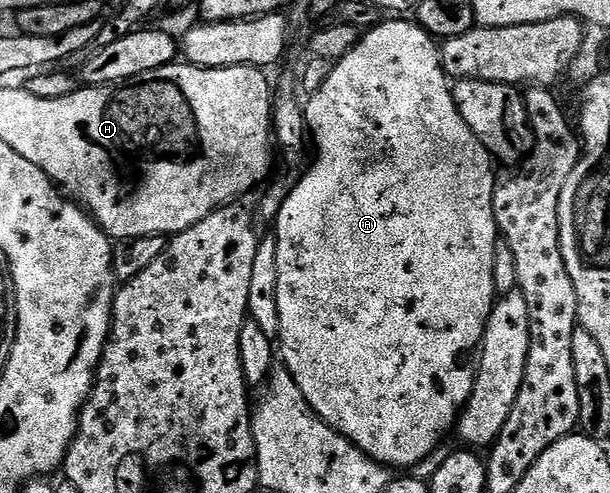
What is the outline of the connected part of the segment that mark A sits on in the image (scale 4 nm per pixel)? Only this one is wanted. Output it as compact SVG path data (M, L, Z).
M386 18L382 24L363 31L358 45L352 50L348 50L348 54L344 54L344 58L336 61L331 67L324 86L320 86L320 90L316 90L307 99L310 101L305 101L304 111L308 136L312 141L313 151L314 148L318 151L318 157L315 160L313 157L312 163L302 176L302 180L294 187L292 194L288 194L288 198L284 202L276 221L276 227L278 227L278 233L276 233L278 241L276 246L276 274L278 275L276 306L280 310L280 330L276 337L276 348L280 353L281 363L290 371L292 378L296 378L296 386L300 386L300 394L304 394L308 406L312 406L312 410L324 423L332 426L344 438L348 438L364 455L372 457L376 463L387 465L391 469L402 468L398 470L413 469L415 464L420 463L424 458L428 458L428 454L432 454L434 449L445 441L442 439L449 432L451 435L455 431L458 417L461 416L462 409L465 408L468 398L472 394L476 375L475 353L479 351L482 335L486 332L486 323L490 317L491 310L494 309L496 299L494 279L492 278L492 262L494 261L494 247L500 243L498 223L494 220L496 161L490 155L490 151L480 142L480 138L476 138L476 134L472 134L472 130L468 130L468 122L464 122L464 118L456 106L452 81L446 75L446 71L442 69L442 54L439 41L435 37L428 35L413 19L406 19L410 18Z

